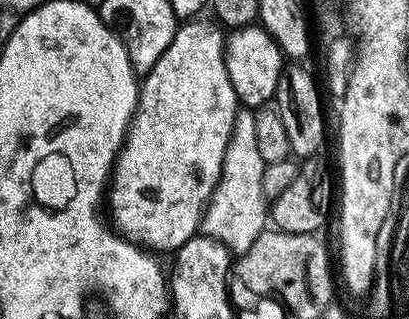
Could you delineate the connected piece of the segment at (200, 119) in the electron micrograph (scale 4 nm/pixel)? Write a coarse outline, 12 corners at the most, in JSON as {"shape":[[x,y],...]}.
{"shape":[[223,29],[145,73],[108,181],[117,235],[199,235],[240,111]]}

